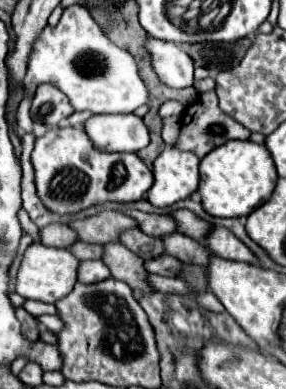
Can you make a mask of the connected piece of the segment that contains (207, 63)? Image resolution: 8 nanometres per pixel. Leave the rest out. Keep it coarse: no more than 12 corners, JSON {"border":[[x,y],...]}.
{"border":[[251,39],[183,49],[197,67],[225,71],[241,63]]}

